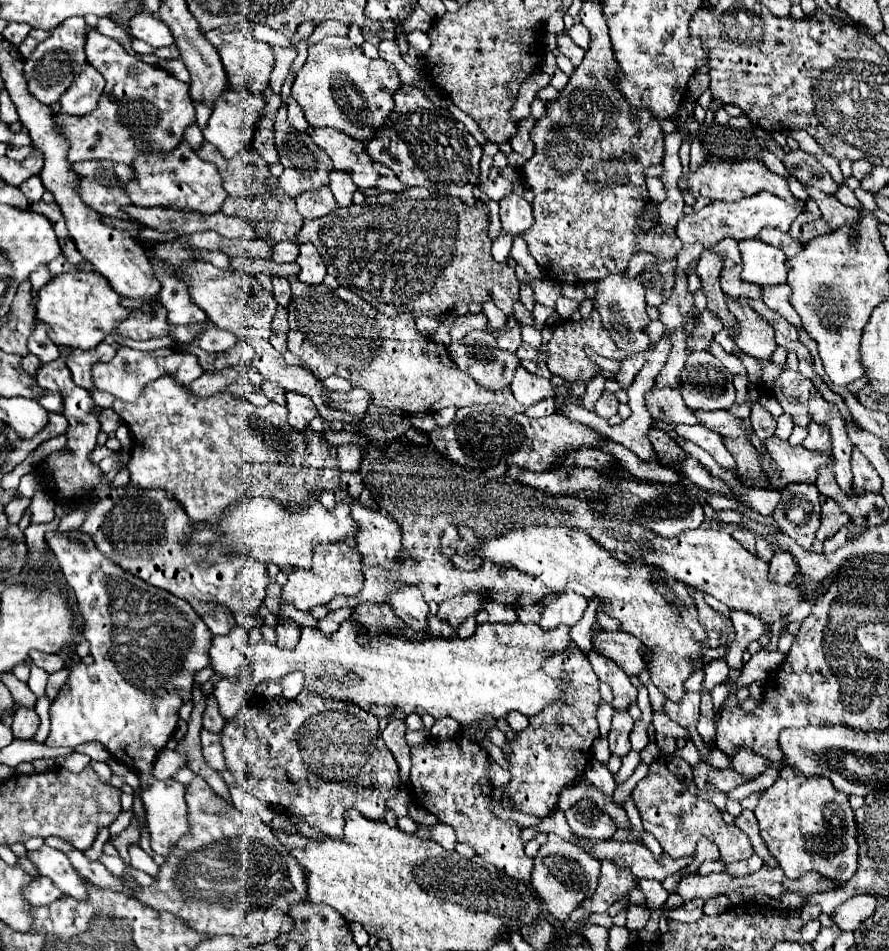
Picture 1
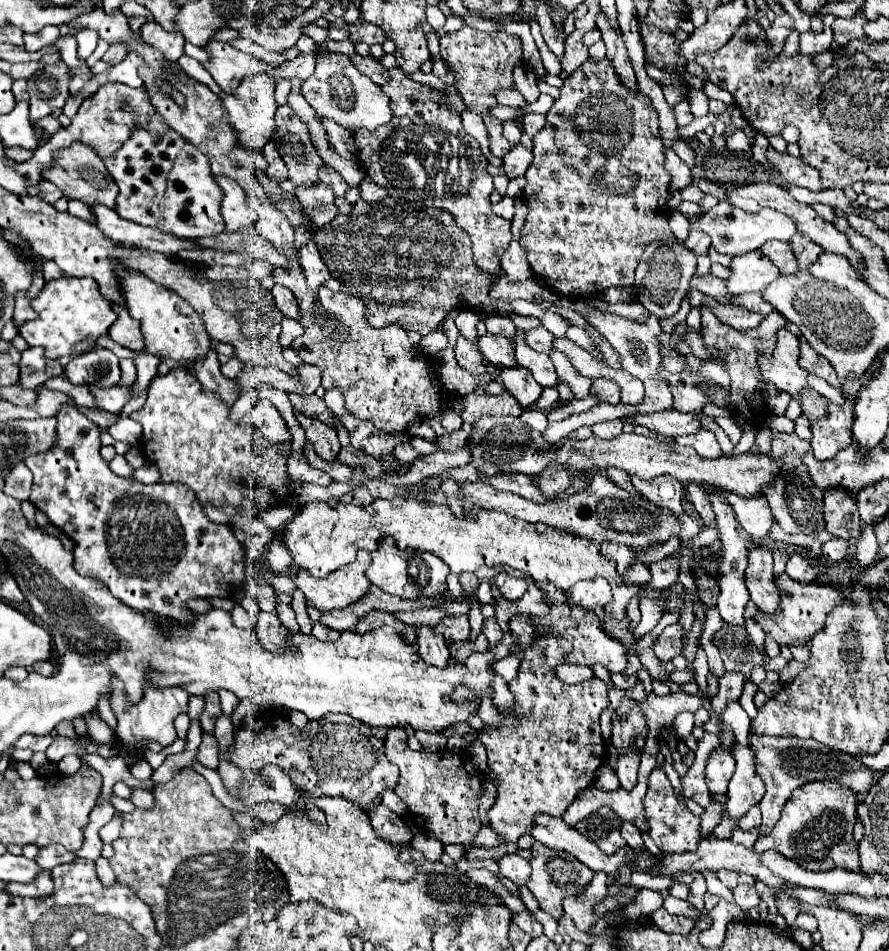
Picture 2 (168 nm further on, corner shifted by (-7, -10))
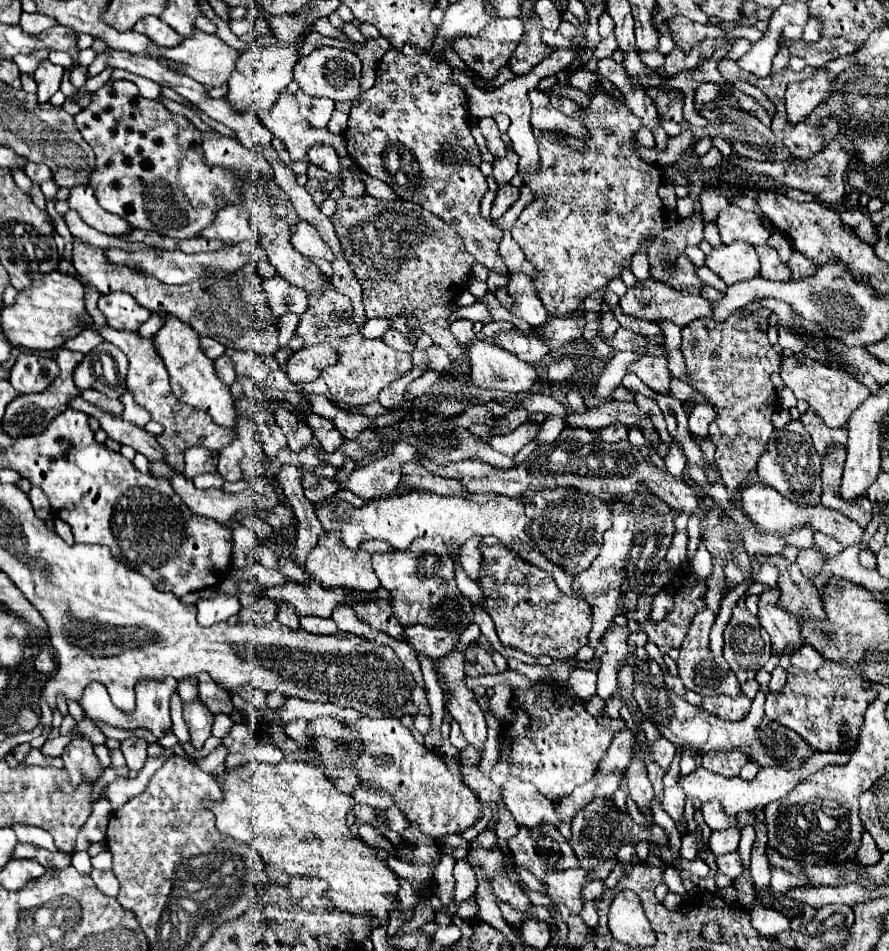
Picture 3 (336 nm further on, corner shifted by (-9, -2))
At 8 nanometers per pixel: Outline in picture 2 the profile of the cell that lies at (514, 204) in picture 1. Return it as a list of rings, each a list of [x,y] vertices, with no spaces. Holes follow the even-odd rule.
[[[522,237],[510,241],[510,245],[504,251],[502,261],[500,261],[508,281],[526,281],[526,279],[532,277],[532,269],[530,269],[528,261],[526,261],[526,251],[524,251],[520,239]]]

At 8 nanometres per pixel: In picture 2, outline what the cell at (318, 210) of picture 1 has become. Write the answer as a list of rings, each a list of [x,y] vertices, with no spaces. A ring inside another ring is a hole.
[[[314,185],[314,187],[298,187],[296,197],[302,203],[304,215],[318,227],[328,225],[336,215],[338,207],[334,203],[334,193],[326,185]]]

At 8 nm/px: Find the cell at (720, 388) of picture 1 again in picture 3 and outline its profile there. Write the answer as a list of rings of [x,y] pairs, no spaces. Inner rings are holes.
[[[642,355],[640,361],[630,363],[628,373],[636,373],[650,389],[654,389],[658,393],[666,393],[666,389],[670,385],[670,369],[668,369],[664,357]]]

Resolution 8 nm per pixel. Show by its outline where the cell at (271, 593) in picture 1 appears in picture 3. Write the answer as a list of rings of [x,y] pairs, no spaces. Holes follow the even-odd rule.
[[[280,603],[282,607],[278,607],[278,613],[276,613],[276,621],[290,627],[290,629],[300,629],[300,621],[298,621],[298,615],[294,611],[292,605],[286,605],[286,603]]]

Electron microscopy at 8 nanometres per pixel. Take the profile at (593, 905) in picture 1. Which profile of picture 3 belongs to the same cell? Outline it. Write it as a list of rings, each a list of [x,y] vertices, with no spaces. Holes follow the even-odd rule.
[[[570,869],[570,871],[546,871],[544,889],[554,905],[562,903],[570,909],[570,913],[578,915],[582,911],[580,891],[588,881],[588,871]]]

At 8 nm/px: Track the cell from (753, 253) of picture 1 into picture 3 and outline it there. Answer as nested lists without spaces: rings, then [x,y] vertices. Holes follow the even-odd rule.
[[[734,241],[730,245],[714,247],[710,255],[706,255],[704,265],[714,271],[726,285],[734,285],[740,281],[748,281],[758,277],[758,255],[754,247],[746,241]]]

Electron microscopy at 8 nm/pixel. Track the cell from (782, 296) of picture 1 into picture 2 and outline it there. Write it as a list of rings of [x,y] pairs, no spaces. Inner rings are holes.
[[[744,293],[744,295],[736,295],[736,297],[732,299],[732,305],[748,307],[748,309],[758,311],[758,313],[762,313],[762,315],[768,315],[768,313],[774,311],[774,307],[772,307],[768,301],[764,301],[762,293]]]

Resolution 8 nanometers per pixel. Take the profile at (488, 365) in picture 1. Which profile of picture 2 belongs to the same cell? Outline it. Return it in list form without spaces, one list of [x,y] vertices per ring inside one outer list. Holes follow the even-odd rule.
[[[458,337],[458,343],[454,347],[454,353],[456,353],[456,361],[462,369],[470,371],[472,375],[484,375],[488,371],[488,365],[484,363],[486,359],[480,355],[478,347],[468,341],[466,337]]]

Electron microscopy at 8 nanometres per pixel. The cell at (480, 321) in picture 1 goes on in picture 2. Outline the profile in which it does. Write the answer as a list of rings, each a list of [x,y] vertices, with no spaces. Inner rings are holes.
[[[486,333],[486,335],[478,337],[476,345],[490,363],[502,365],[502,367],[518,367],[514,353],[512,353],[512,347],[510,347],[510,341],[504,335]]]

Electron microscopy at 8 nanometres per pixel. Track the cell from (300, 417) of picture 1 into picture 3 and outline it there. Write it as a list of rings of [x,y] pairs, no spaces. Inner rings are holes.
[[[308,413],[306,423],[310,425],[310,429],[314,431],[314,437],[320,441],[322,449],[328,453],[334,453],[336,449],[340,449],[340,445],[344,443],[344,437],[340,435],[340,431],[334,427],[334,423],[322,415],[314,415]]]

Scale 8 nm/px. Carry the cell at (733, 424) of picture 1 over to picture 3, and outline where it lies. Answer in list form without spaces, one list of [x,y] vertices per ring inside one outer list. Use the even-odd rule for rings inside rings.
[[[612,399],[610,403],[586,409],[584,413],[568,411],[564,417],[564,427],[590,429],[590,431],[598,431],[610,423],[624,423],[626,427],[636,427],[636,423],[642,421],[642,417],[646,417],[646,411],[640,409],[636,403]]]

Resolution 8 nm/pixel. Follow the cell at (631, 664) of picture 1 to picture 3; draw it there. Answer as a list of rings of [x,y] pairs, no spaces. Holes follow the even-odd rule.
[[[482,543],[478,549],[484,557],[480,577],[494,577],[494,589],[482,591],[482,607],[494,619],[502,645],[532,657],[550,655],[552,659],[570,659],[582,645],[588,645],[592,609],[584,599],[564,595],[550,573],[526,563],[508,547],[488,547]]]

